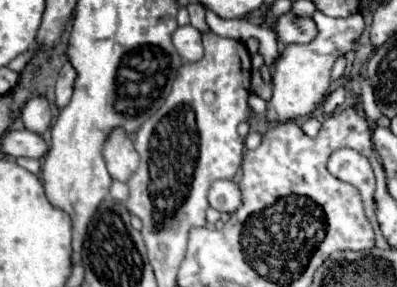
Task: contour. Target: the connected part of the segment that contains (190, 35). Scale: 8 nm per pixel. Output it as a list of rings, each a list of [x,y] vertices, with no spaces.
[[[192,25],[186,27],[178,27],[172,35],[172,43],[178,51],[178,55],[182,57],[182,61],[198,61],[204,55],[202,49],[202,35],[200,31],[196,31]]]

